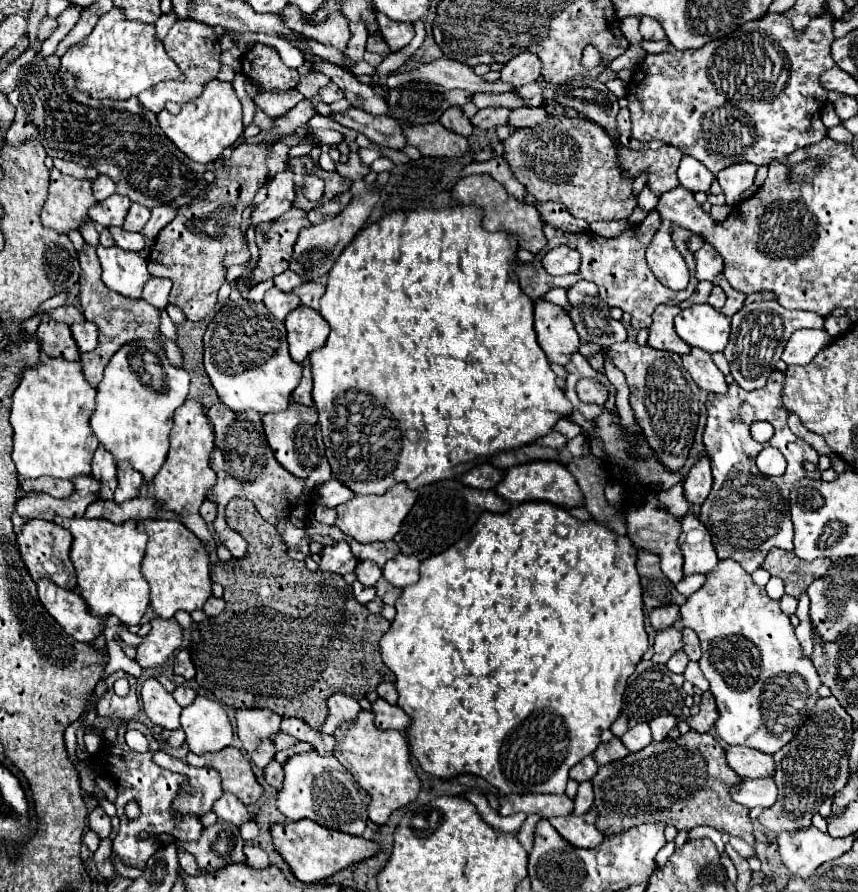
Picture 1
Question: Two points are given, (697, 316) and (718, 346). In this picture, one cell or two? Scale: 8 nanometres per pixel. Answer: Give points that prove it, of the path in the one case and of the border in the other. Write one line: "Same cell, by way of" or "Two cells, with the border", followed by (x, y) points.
Same cell, by way of (704, 329)

